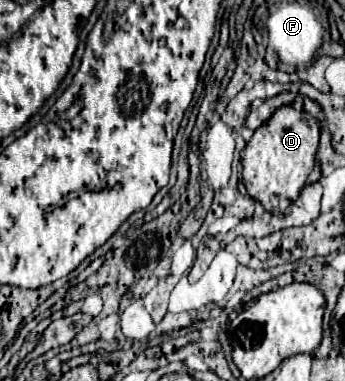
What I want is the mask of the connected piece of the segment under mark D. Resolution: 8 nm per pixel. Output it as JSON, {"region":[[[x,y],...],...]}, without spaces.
{"region":[[[283,106],[279,108],[263,126],[259,126],[255,130],[255,134],[251,136],[251,140],[245,146],[243,152],[243,178],[241,182],[247,188],[247,194],[253,200],[259,200],[267,212],[271,214],[281,214],[287,210],[287,206],[291,202],[297,200],[297,196],[301,194],[301,190],[305,188],[307,176],[311,174],[313,166],[315,166],[315,154],[319,148],[319,124],[313,116],[309,116],[305,110],[295,110],[293,106]]]}

